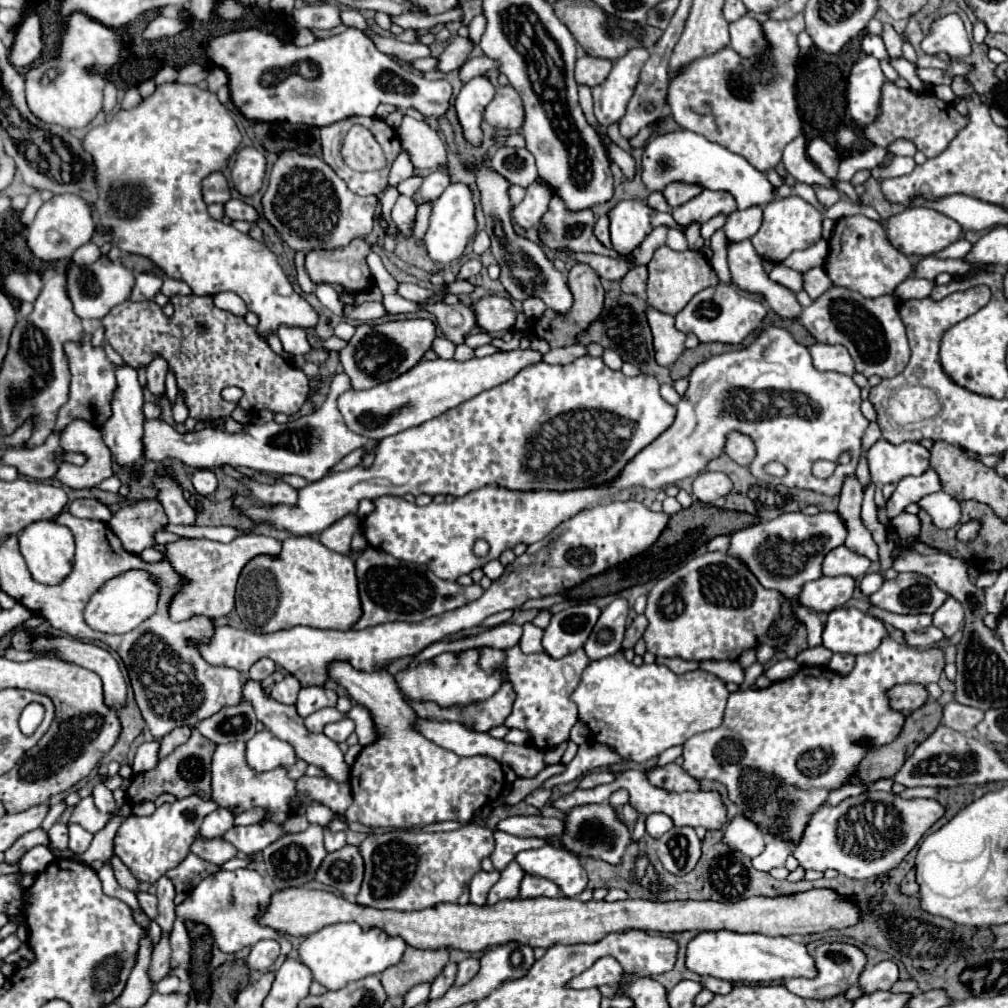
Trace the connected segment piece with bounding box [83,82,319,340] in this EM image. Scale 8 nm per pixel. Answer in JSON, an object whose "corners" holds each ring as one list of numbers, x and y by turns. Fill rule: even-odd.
{"corners":[[171,82,171,84,161,84,157,86,157,90,143,98,135,108,129,108,129,110,119,110,111,120,107,120,103,126,97,126,93,130,89,130,89,134,85,136,83,140,83,148,91,154,93,162,95,162,95,184,97,184,97,200,91,204,93,206,93,216,97,218,97,224,101,228,107,228,111,230,111,236,113,236,113,244,121,250,121,252,127,252,127,254,141,254,141,256,147,256,151,262,155,262,165,274,167,278,173,278,173,280,183,280,191,286,193,294,197,296,203,296,203,294,217,294,217,292,235,292,237,296,241,296,247,304,247,310,257,314,259,316,259,324,257,324,257,334,267,340,269,334,275,334,279,330,279,326,289,326,289,328,305,328,305,330,313,330,317,326,317,312,293,290,293,286,289,284,287,276,283,274,281,266,277,264,277,258,275,254,259,240,251,240,247,234,241,234,239,230,235,230,231,224,223,224,219,220,213,220,209,214,207,214,207,204,203,202,201,198,201,182,203,178,207,178,209,174,213,172,223,172,227,168,227,162,231,158,231,154,237,150,237,146,241,144,241,132,235,124,235,120,229,116,227,108,219,102,217,94,213,94,211,90,203,90,199,86,189,86,189,84,179,84,179,82]]}

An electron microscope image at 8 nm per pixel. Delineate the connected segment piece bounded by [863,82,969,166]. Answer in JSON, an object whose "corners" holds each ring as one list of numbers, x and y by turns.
{"corners":[[885,82,883,96,881,96,881,114,863,132,865,132,865,138,869,142,873,142,875,146,881,146,881,148,887,150,887,154,881,162,881,166,887,166,893,160,893,154,889,152,889,146,895,140,901,140,901,138,909,140,927,158,935,158,955,138,957,130,967,126,967,122,969,122,969,116,961,116,955,106,949,106,949,104,941,102,935,94,929,94,929,92,915,94,911,88,899,88,893,82]]}

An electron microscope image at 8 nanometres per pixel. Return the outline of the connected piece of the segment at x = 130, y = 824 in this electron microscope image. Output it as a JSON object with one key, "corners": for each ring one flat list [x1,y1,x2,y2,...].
{"corners":[[189,796,183,800,175,800,173,804,163,804,151,816,135,816,131,814,115,836,115,854,123,860,123,864,131,870,137,880,157,882,169,868,175,868,189,852,191,842,199,834,201,822,207,814,217,810,219,806,209,800,201,800,199,796]]}

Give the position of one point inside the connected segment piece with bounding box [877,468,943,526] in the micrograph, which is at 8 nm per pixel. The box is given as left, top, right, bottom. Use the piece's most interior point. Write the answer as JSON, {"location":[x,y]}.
{"location":[911,489]}

